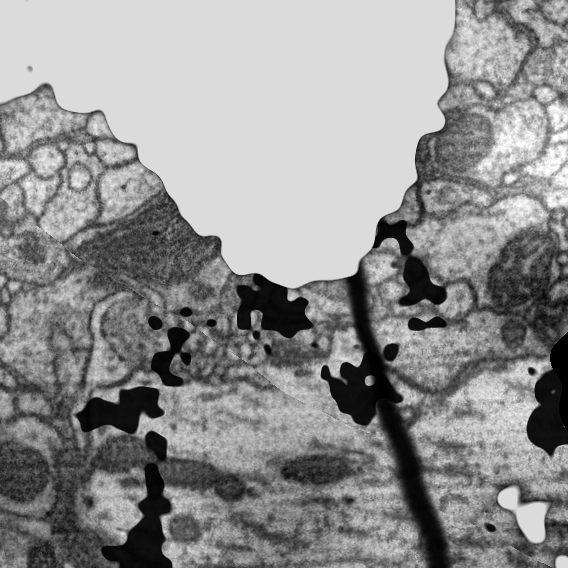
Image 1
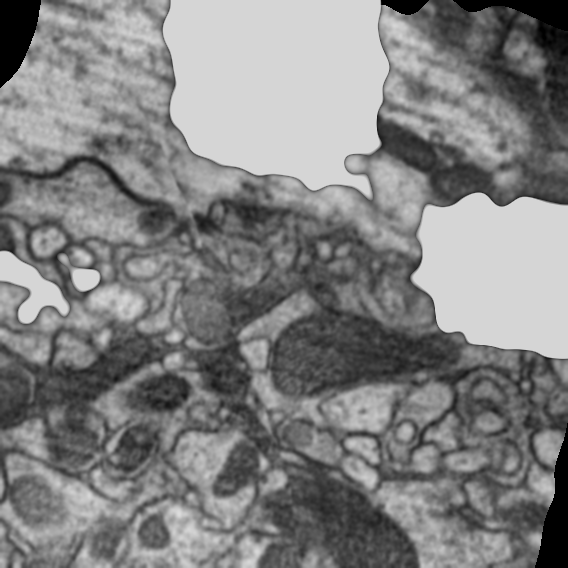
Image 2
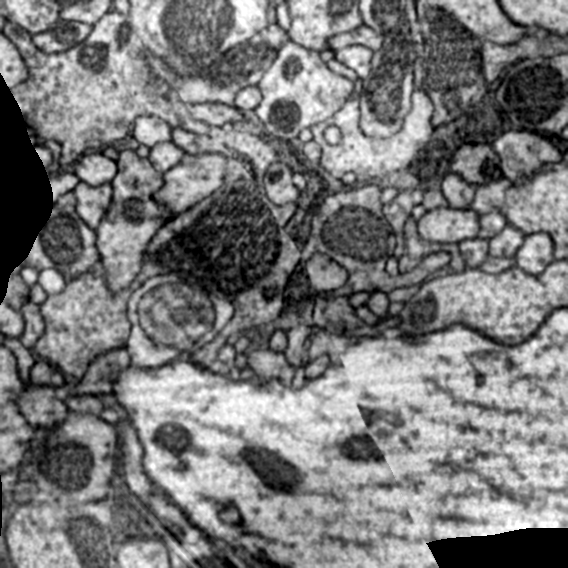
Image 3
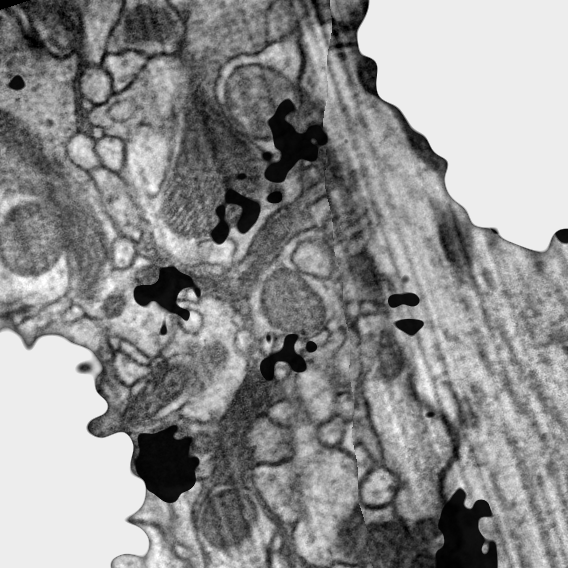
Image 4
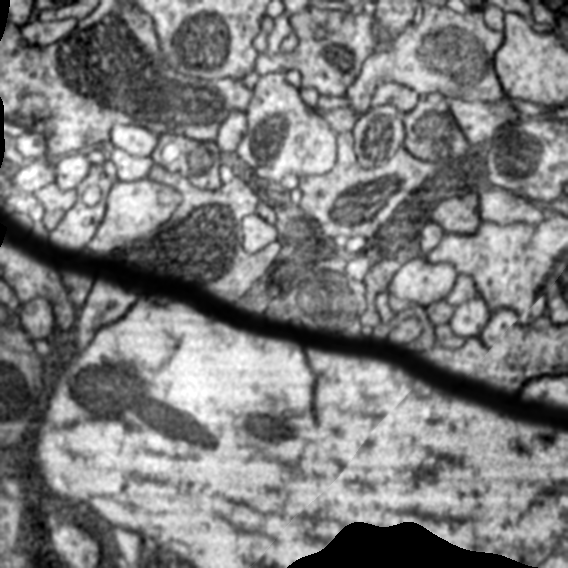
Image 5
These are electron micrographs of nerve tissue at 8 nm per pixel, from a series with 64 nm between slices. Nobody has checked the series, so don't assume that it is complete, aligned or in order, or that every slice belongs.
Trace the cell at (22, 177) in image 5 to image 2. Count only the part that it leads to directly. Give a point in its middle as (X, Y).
(467, 460)

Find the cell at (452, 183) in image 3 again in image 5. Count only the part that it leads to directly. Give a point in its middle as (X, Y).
(431, 237)

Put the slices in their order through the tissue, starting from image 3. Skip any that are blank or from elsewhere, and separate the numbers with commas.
3, 4, 1, 2, 5

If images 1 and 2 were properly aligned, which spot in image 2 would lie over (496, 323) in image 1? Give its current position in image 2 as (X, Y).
(16, 207)

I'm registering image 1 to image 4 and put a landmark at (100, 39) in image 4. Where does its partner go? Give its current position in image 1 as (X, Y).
(1, 181)

